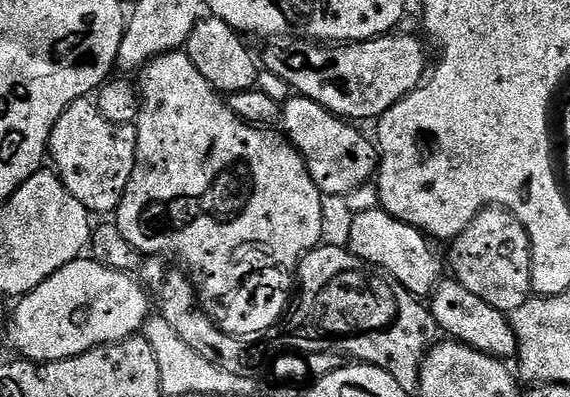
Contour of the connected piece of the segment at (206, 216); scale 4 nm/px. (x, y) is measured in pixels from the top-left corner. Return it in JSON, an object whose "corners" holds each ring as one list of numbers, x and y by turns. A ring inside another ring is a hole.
{"corners":[[184,50,168,51,166,55,157,55,150,63,141,68,139,90,141,92,141,108,135,124,137,129,135,169,131,173,131,181,123,193,123,201,117,206,115,212,115,222,117,228,121,230,121,238,134,252,142,251,140,253,142,256,182,259,182,261,177,261,184,264,191,272,193,286,197,289,197,302,209,316,214,327,218,327,223,333,238,337,261,337,261,334,264,336,266,333,272,332,282,322,283,316,290,306,302,257,316,247,322,246,323,243,323,239,321,239,321,234,325,231,325,207,321,204,323,196,315,185,315,181,311,181,311,173,307,169,303,157,293,148,293,144,278,134,276,130,252,127,249,123,244,123,229,108,228,102,213,90,207,77,203,77,203,73,199,73,199,69,195,69,195,65]]}

